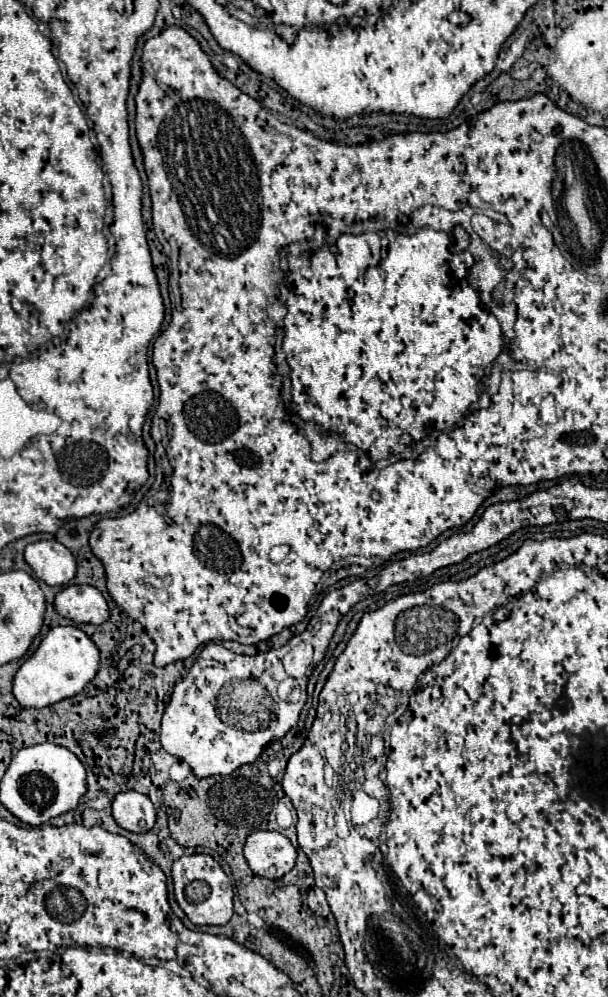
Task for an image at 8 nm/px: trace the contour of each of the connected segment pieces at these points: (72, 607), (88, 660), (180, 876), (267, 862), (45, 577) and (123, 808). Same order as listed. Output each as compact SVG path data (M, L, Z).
M90 584L66 586L62 592L56 594L54 608L60 616L76 624L102 624L110 616L106 598Z
M74 626L52 628L36 652L20 666L14 676L14 698L22 708L44 708L64 698L76 696L96 676L100 666L100 654L94 642Z
M192 854L192 856L182 856L172 864L172 882L174 882L174 894L178 906L184 910L188 920L196 926L202 924L226 924L232 914L232 884L230 878L224 874L220 864L208 856L208 854Z
M260 830L248 836L244 856L250 870L262 878L278 880L296 864L296 848L280 832Z
M40 540L28 544L24 558L36 576L48 586L68 584L76 574L76 560L72 552L56 540Z
M132 790L116 794L112 802L112 814L118 826L136 834L146 834L156 822L156 810L150 798Z

